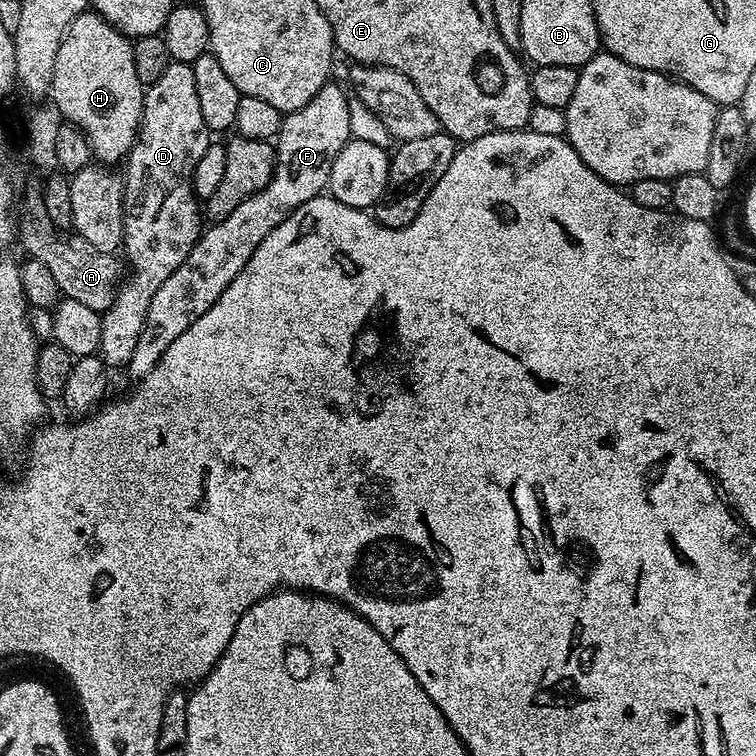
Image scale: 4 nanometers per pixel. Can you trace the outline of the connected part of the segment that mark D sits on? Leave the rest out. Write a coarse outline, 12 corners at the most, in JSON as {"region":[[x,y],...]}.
{"region":[[191,64],[147,85],[126,157],[132,273],[101,315],[123,369],[158,286],[200,240],[210,143]]}

